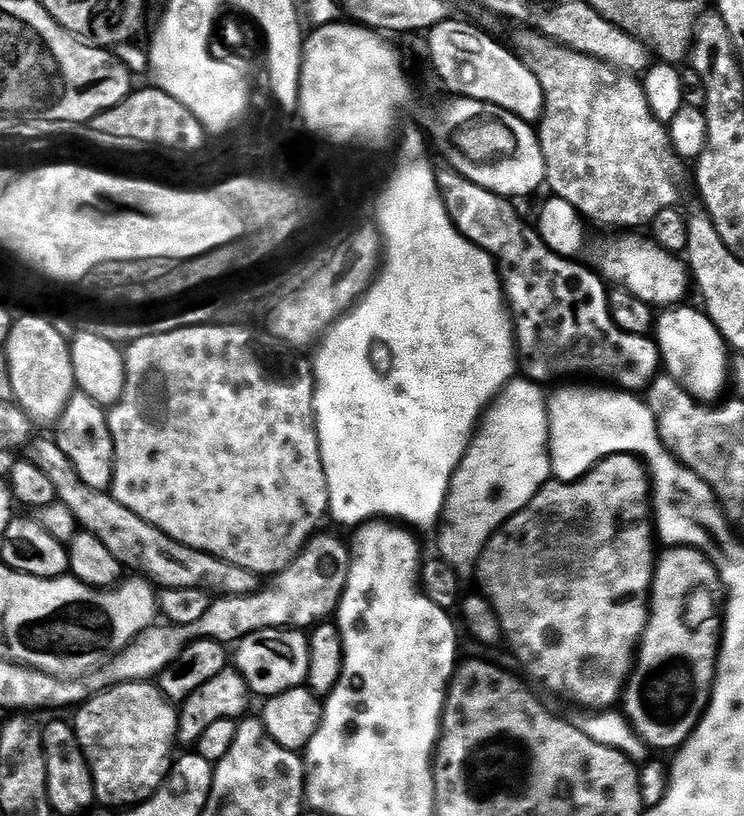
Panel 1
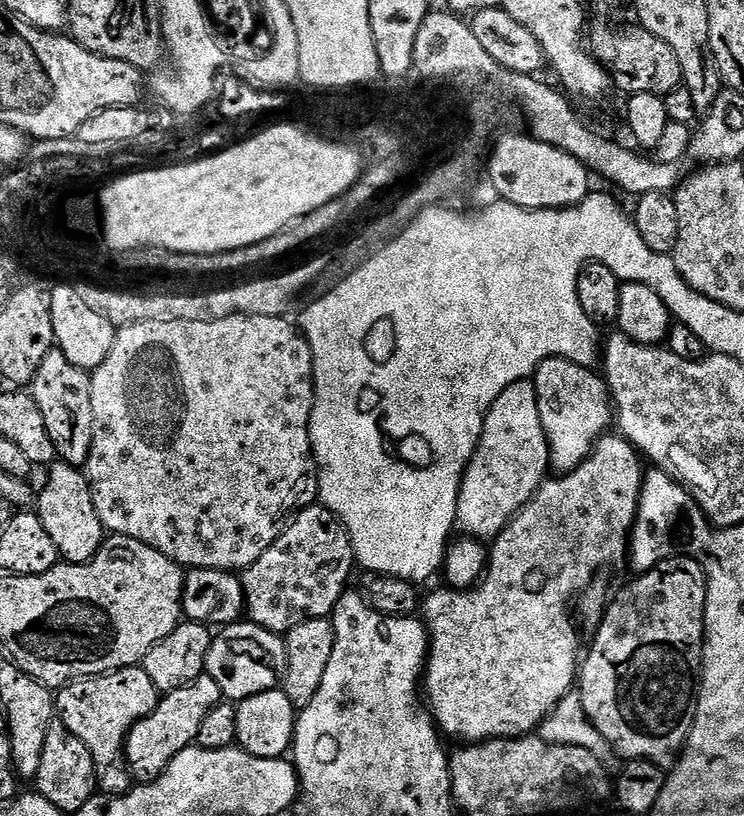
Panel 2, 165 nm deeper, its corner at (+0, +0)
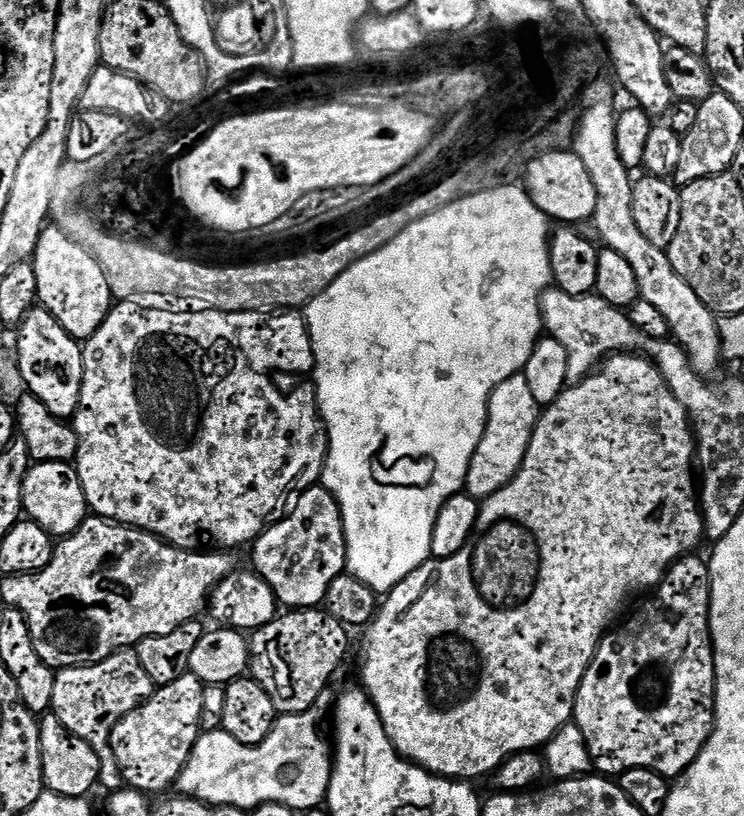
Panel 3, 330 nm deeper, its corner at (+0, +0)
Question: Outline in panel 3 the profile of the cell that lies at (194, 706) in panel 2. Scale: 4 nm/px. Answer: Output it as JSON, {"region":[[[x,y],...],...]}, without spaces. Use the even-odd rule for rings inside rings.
{"region":[[[187,672],[182,678],[159,685],[152,697],[138,706],[112,731],[112,757],[120,777],[129,789],[153,794],[171,789],[182,774],[200,735],[202,694],[206,685],[195,674]]]}

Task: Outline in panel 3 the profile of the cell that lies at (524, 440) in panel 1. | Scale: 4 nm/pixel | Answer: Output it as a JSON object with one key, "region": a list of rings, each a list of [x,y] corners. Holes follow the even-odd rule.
{"region":[[[523,374],[514,378],[506,378],[490,394],[488,403],[488,421],[482,434],[482,442],[478,442],[478,450],[474,450],[474,458],[470,458],[470,470],[466,492],[473,499],[483,502],[490,494],[502,490],[518,474],[522,466],[522,458],[526,458],[526,450],[530,446],[530,438],[534,434],[536,421],[540,419],[541,405],[537,404],[534,394],[530,394],[530,382],[526,382]]]}

